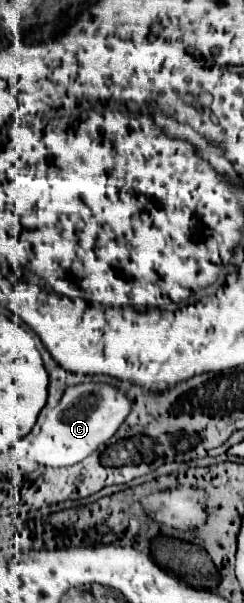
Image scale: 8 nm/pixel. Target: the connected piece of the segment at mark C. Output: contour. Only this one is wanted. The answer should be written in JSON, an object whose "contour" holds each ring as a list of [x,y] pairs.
{"contour":[[[82,383],[66,389],[60,403],[46,415],[38,437],[28,447],[28,459],[46,467],[70,467],[92,455],[120,427],[130,411],[130,401],[120,391],[102,383]]]}

